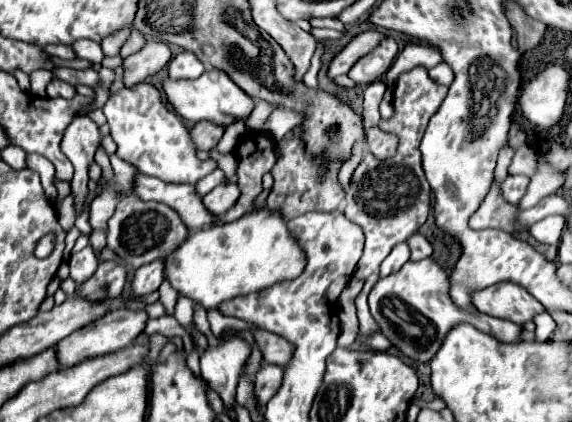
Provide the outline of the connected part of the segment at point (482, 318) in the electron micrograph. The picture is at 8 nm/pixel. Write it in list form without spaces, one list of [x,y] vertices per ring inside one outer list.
[[[431,258],[419,262],[409,260],[397,274],[379,278],[369,294],[369,302],[371,302],[371,314],[381,326],[381,332],[391,340],[391,344],[401,354],[417,362],[431,360],[433,352],[437,352],[437,344],[441,344],[441,336],[445,336],[445,332],[457,322],[473,322],[481,332],[491,334],[495,340],[503,344],[521,342],[521,326],[509,320],[489,318],[479,312],[475,316],[469,316],[457,310],[457,306],[449,300],[447,272]]]

